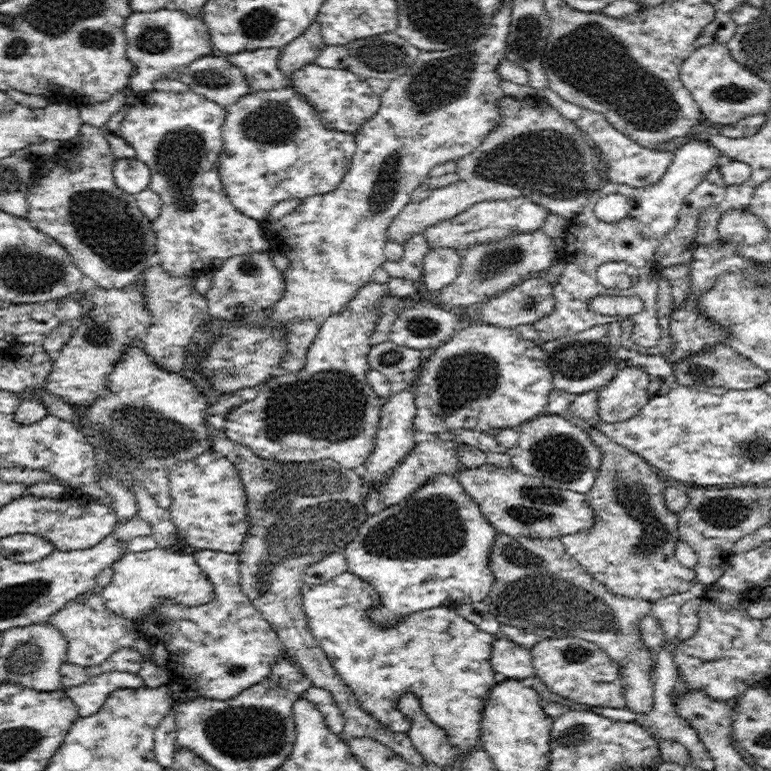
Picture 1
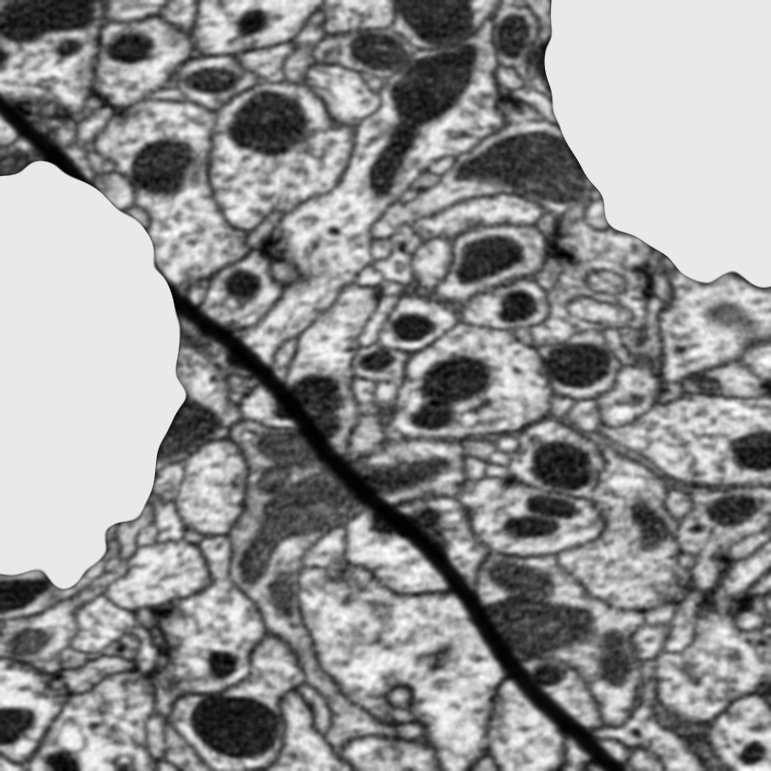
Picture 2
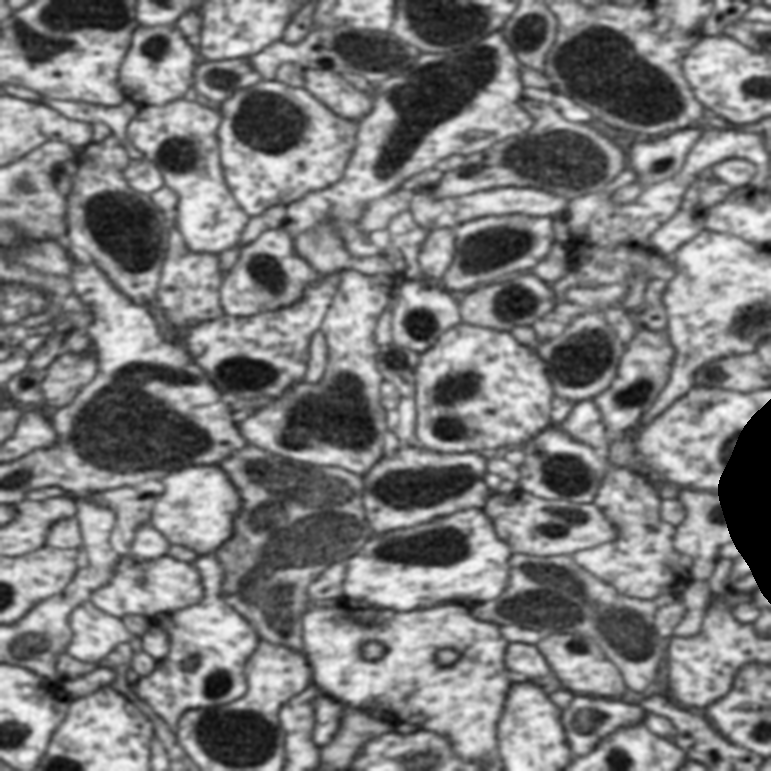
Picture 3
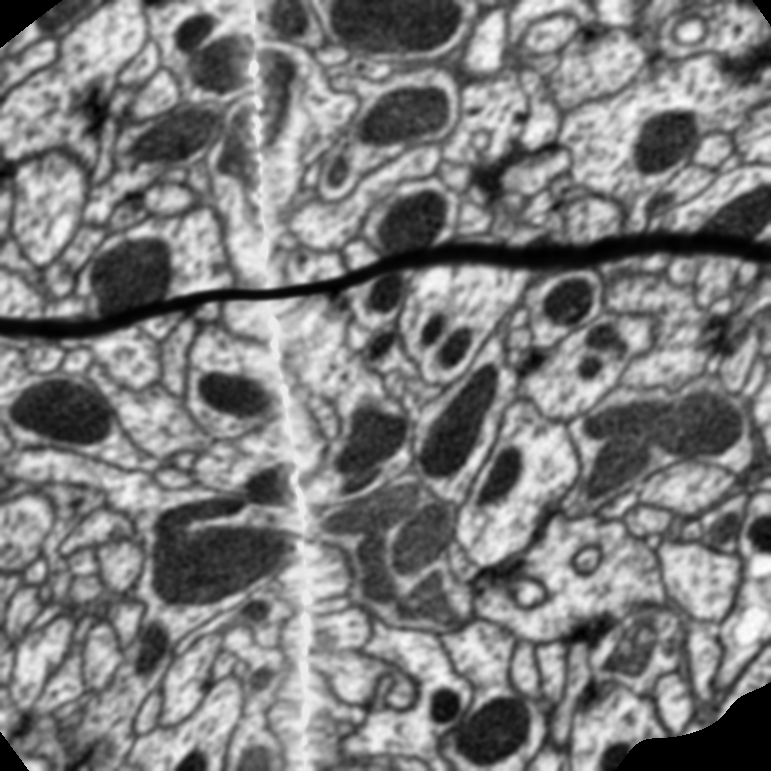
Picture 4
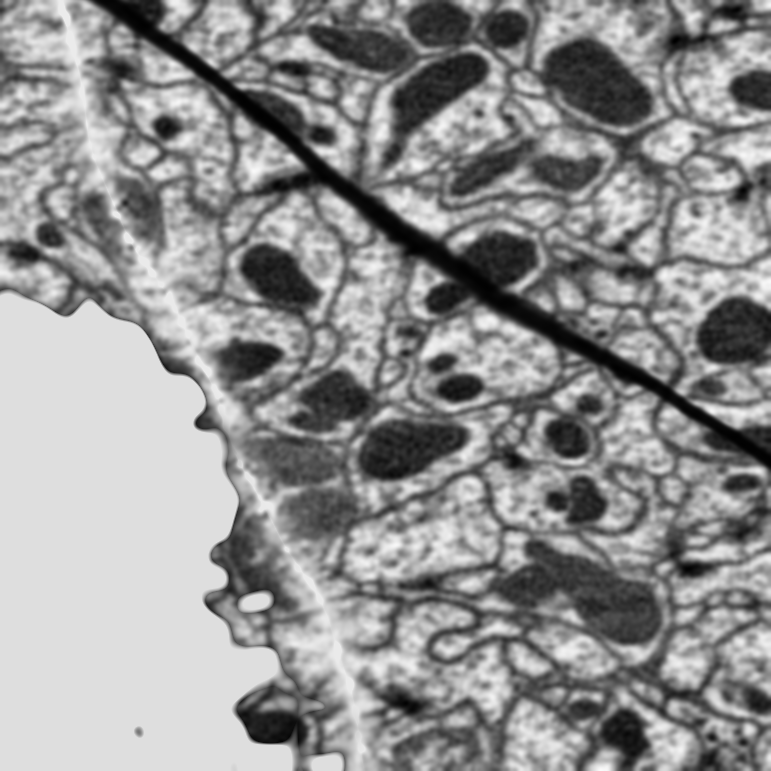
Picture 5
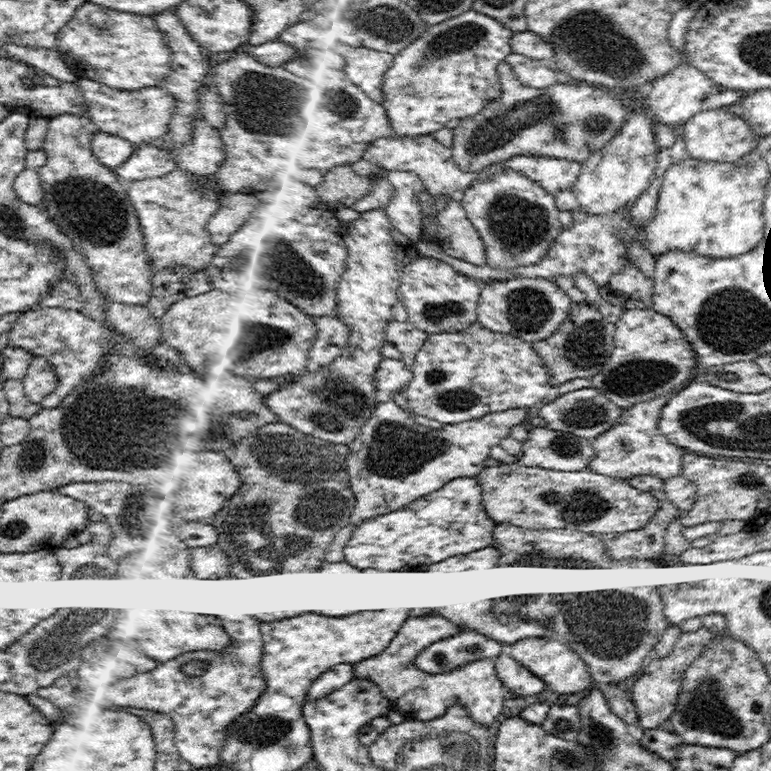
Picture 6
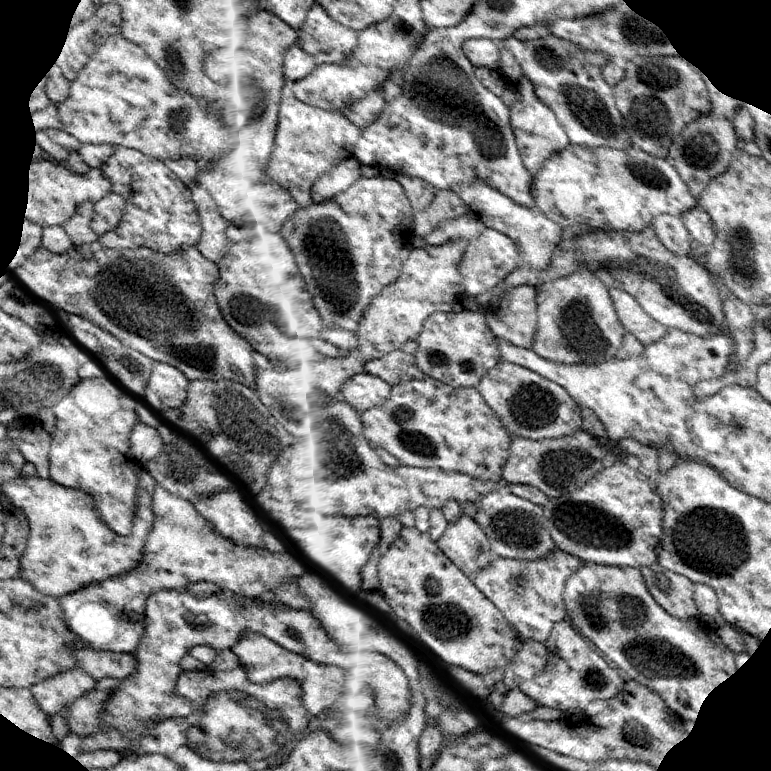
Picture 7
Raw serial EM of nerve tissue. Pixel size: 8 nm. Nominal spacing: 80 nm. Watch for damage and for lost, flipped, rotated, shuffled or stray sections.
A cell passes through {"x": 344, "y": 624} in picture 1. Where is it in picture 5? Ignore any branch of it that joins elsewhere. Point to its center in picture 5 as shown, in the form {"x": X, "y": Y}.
{"x": 404, "y": 670}

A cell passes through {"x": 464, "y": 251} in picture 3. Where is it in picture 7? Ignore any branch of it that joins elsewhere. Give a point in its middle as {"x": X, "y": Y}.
{"x": 578, "y": 323}

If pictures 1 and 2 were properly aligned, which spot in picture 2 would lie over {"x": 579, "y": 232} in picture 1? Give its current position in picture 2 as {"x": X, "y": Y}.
{"x": 567, "y": 236}

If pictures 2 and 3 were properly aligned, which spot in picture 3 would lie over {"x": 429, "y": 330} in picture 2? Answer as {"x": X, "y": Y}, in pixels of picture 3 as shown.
{"x": 434, "y": 328}

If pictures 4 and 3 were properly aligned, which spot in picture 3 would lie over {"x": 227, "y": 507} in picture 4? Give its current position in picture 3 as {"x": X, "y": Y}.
{"x": 185, "y": 380}

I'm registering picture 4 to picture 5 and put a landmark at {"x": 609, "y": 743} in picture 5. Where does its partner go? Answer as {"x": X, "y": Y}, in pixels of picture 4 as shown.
{"x": 761, "y": 538}

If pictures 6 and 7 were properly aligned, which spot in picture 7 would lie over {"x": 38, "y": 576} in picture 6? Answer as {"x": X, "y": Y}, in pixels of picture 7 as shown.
{"x": 13, "y": 348}

